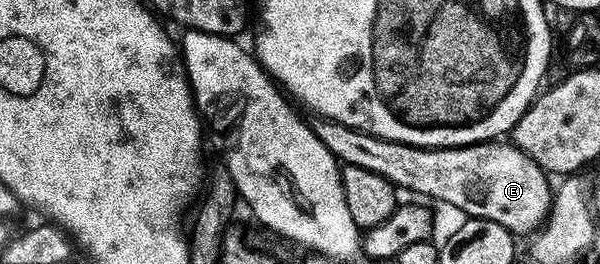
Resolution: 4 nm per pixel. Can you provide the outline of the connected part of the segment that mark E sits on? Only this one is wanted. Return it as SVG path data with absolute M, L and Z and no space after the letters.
M315 118L310 121L311 129L325 142L325 146L335 156L335 159L344 165L352 164L361 166L361 170L369 170L381 178L385 178L396 189L408 188L416 192L416 197L432 196L435 200L444 200L455 208L467 212L468 217L476 220L492 220L501 226L505 226L513 234L536 231L546 220L551 212L553 199L553 184L550 184L548 173L533 162L519 148L510 142L484 142L481 144L467 144L463 148L418 148L412 144L393 142L385 138L377 138L368 132L359 132L356 128L345 126L336 120Z

